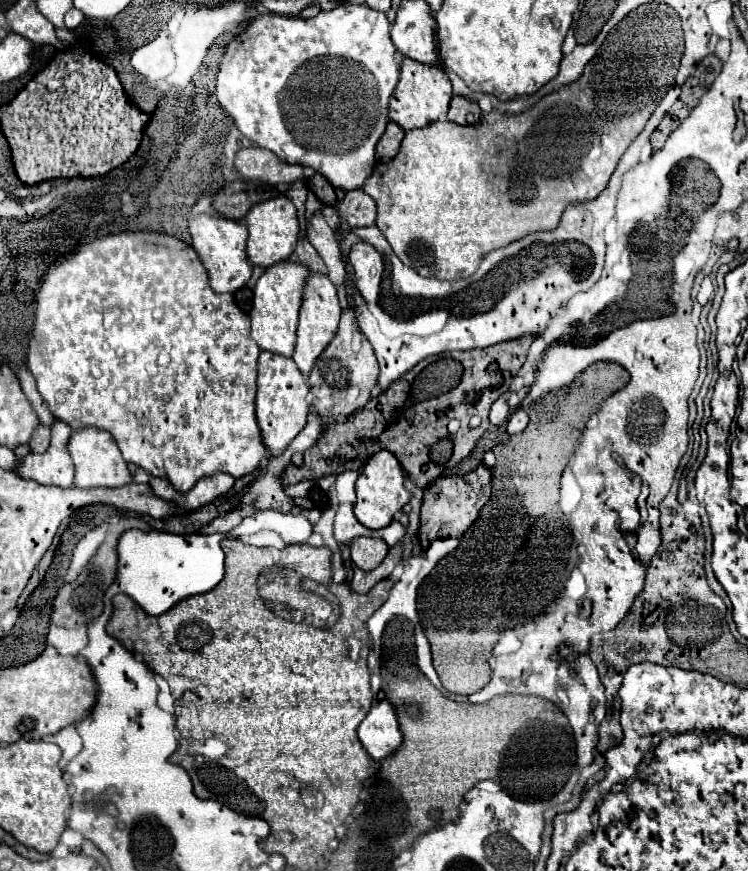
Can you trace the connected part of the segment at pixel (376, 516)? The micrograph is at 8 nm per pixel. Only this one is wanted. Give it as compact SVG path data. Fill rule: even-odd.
M379 451L373 455L367 465L363 467L355 491L357 491L357 501L355 501L355 517L359 523L363 523L369 529L381 529L387 527L389 521L393 521L395 513L401 511L401 507L409 501L409 491L405 489L405 473L399 465L399 461L393 457L389 451Z

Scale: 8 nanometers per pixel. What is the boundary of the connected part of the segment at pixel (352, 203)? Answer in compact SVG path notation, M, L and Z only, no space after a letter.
M363 189L347 191L345 197L337 203L337 208L341 220L351 229L375 223L375 201L371 201L371 197Z

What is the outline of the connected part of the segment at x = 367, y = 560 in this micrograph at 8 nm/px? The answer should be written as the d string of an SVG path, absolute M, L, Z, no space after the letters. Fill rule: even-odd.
M357 537L351 543L351 559L363 571L375 569L383 561L387 551L389 551L389 547L387 547L387 543L383 539Z

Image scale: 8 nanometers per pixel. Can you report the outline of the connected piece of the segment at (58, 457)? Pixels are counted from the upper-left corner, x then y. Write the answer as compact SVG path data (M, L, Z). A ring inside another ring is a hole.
M55 421L51 427L51 445L45 451L45 485L71 487L73 485L73 461L67 453L67 441L71 437L71 427Z

